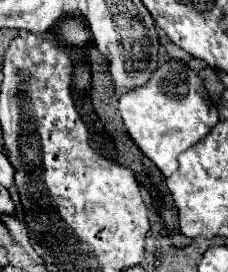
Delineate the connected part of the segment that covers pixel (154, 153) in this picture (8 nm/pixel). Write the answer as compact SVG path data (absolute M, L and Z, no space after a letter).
M178 59L164 61L144 87L134 87L120 95L118 111L134 143L156 163L164 177L170 177L178 169L178 155L196 145L212 127L210 103L204 97L204 83L198 73L188 67L188 63Z

